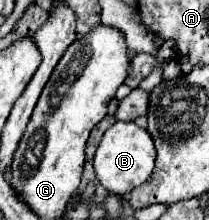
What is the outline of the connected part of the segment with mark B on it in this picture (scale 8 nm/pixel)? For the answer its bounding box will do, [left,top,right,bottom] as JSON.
[94,122,156,196]

